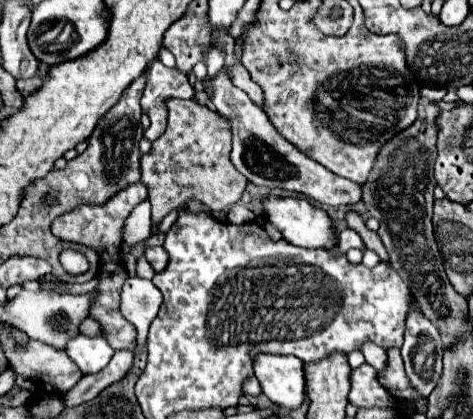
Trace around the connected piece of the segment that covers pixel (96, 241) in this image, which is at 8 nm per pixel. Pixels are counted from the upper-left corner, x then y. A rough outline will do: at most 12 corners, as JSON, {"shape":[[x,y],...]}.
{"shape":[[142,182],[102,206],[82,204],[52,222],[56,238],[100,256],[90,318],[114,350],[136,346],[122,318],[124,222]]}

